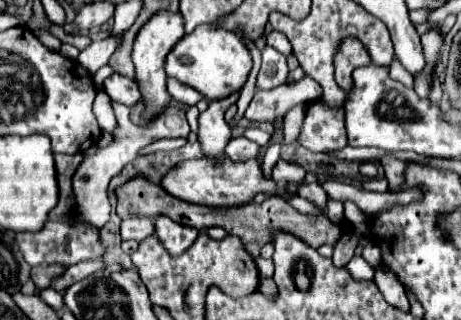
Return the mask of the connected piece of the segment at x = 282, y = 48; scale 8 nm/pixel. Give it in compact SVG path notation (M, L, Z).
M271 31L269 35L265 35L265 43L275 47L277 51L286 57L291 53L291 43L289 43L289 39L281 31Z

